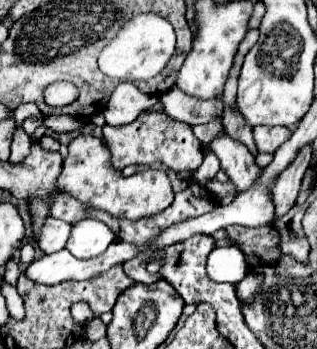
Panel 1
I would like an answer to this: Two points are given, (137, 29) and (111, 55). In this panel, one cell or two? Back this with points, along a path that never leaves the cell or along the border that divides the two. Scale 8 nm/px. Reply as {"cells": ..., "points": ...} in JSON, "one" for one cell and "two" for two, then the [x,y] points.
{"cells":"one","points":[[124,42]]}

